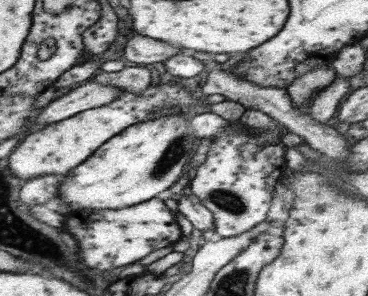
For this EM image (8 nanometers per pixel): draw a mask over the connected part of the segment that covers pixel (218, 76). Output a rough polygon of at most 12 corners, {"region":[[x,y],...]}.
{"region":[[207,54],[207,96],[221,94],[245,110],[261,110],[327,158],[347,156],[333,128],[291,108],[287,90],[261,88],[221,72]]}

